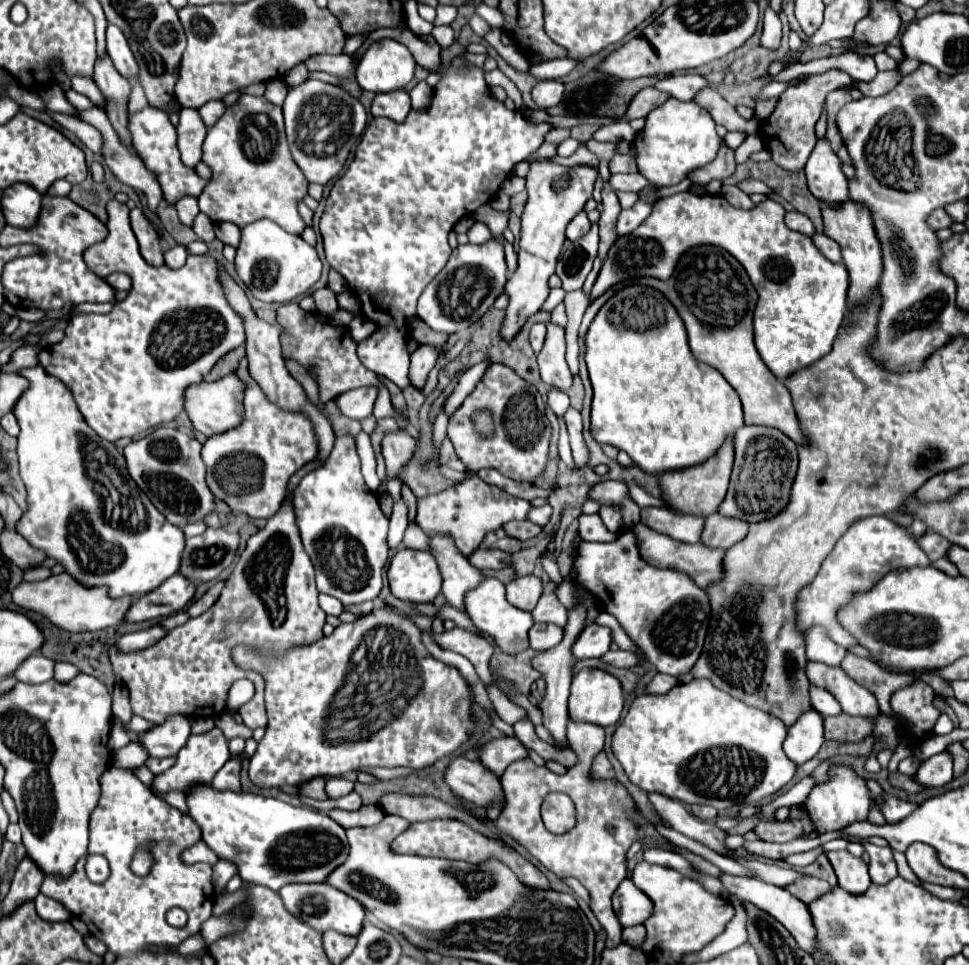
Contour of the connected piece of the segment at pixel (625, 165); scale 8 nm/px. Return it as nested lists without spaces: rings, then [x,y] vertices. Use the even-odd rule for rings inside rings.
[[[615,156],[609,162],[609,170],[611,170],[611,174],[617,174],[617,172],[637,172],[637,164],[635,164],[635,158],[631,158],[631,156]]]

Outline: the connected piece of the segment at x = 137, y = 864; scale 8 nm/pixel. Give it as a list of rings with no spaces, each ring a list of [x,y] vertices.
[[[137,852],[135,858],[133,858],[133,872],[139,874],[139,876],[145,876],[149,872],[149,866],[151,866],[151,856],[145,854],[145,852]]]

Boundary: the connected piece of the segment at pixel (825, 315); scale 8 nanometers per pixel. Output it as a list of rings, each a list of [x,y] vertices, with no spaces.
[[[677,192],[673,196],[661,198],[655,202],[651,216],[635,232],[631,232],[629,236],[619,236],[615,244],[609,248],[601,272],[593,284],[589,302],[603,296],[611,286],[619,282],[627,282],[631,278],[643,278],[643,276],[657,278],[657,280],[669,278],[681,254],[685,254],[685,250],[691,250],[693,246],[707,246],[707,244],[721,246],[741,262],[741,266],[747,270],[753,286],[759,292],[759,302],[755,308],[755,346],[763,362],[767,364],[767,368],[779,380],[785,380],[791,372],[807,368],[831,352],[833,340],[845,316],[849,274],[845,274],[843,264],[829,262],[817,250],[817,246],[813,246],[813,240],[809,236],[789,230],[783,218],[785,218],[785,208],[775,200],[765,200],[751,210],[743,210],[731,206],[721,194],[695,196],[691,192]]]

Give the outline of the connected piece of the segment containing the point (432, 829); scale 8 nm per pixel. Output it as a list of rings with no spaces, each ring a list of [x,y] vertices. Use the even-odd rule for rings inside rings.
[[[435,818],[435,820],[425,820],[425,822],[413,822],[409,824],[409,828],[405,832],[401,832],[393,844],[391,844],[393,852],[401,852],[401,854],[417,854],[417,856],[439,856],[439,858],[449,858],[449,860],[465,860],[465,862],[485,862],[489,858],[497,858],[499,862],[507,864],[521,882],[525,882],[525,886],[535,886],[539,890],[549,890],[551,884],[547,880],[547,876],[533,866],[527,858],[523,858],[513,846],[505,844],[503,840],[495,840],[489,838],[477,830],[473,830],[467,822],[461,820],[453,820],[453,818]]]

